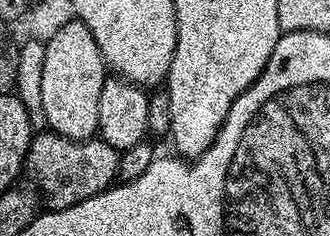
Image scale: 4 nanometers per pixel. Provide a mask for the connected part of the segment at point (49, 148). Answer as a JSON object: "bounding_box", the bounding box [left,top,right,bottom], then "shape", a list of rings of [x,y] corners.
{"bounding_box":[24,131,121,210],"shape":[[[51,131],[40,132],[32,138],[24,169],[36,180],[35,188],[45,202],[48,200],[49,210],[74,207],[74,203],[82,203],[82,199],[98,195],[117,180],[121,150],[110,147],[110,143],[99,139],[75,141]]]}

